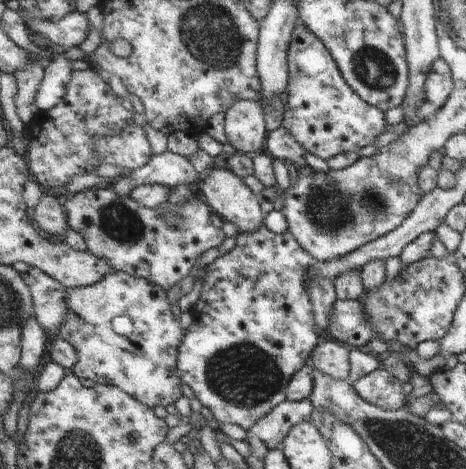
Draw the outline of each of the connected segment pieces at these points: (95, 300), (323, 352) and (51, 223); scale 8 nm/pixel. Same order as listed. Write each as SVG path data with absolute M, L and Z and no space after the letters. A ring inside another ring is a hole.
M115 272L95 286L69 290L67 322L59 338L69 340L77 348L79 364L73 368L73 374L79 378L91 380L93 384L123 388L129 396L135 396L151 408L173 406L183 396L183 380L177 374L175 356L185 334L179 316L173 316L167 290L151 280ZM115 316L127 316L133 322L135 332L129 338L117 336L115 330L111 330L111 320Z
M323 340L311 354L309 368L317 368L335 380L351 382L351 352L335 340Z
M43 196L41 202L35 208L35 222L47 230L47 236L53 238L65 238L65 234L71 230L69 228L69 218L65 206L55 196Z

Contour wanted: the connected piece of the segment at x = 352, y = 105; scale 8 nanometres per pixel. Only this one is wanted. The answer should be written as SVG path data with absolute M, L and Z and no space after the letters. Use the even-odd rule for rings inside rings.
M303 22L297 24L291 50L289 50L289 102L283 114L283 128L303 144L305 152L329 160L337 154L359 152L361 148L375 144L387 126L385 110L369 104L355 92L355 88L343 76L339 62L327 48L327 44L315 36Z

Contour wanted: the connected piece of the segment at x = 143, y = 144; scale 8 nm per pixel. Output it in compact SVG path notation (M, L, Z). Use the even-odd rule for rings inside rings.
M143 120L131 124L125 130L125 136L101 138L97 142L97 154L105 164L123 166L133 172L147 166L153 158L153 150L143 132Z

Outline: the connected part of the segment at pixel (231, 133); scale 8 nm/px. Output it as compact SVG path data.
M253 100L235 102L227 112L227 136L237 152L265 152L269 132L265 128L263 108Z

